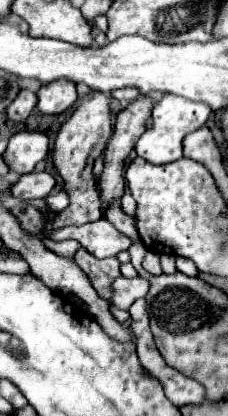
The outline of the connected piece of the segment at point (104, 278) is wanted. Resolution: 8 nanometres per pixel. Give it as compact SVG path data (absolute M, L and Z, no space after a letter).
M78 249L74 261L82 267L82 271L92 281L92 287L102 299L112 299L112 283L120 277L120 263L116 257L112 259L96 259L86 249Z

